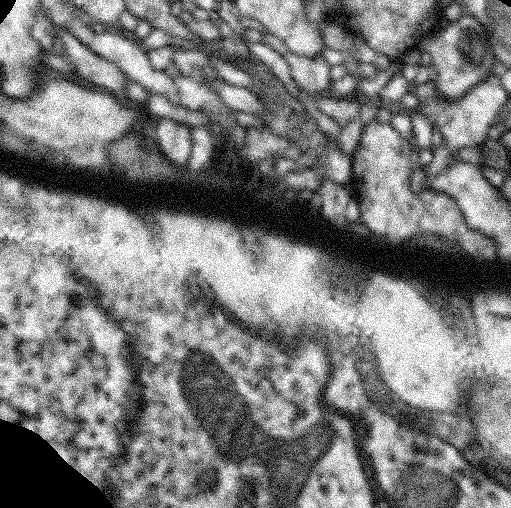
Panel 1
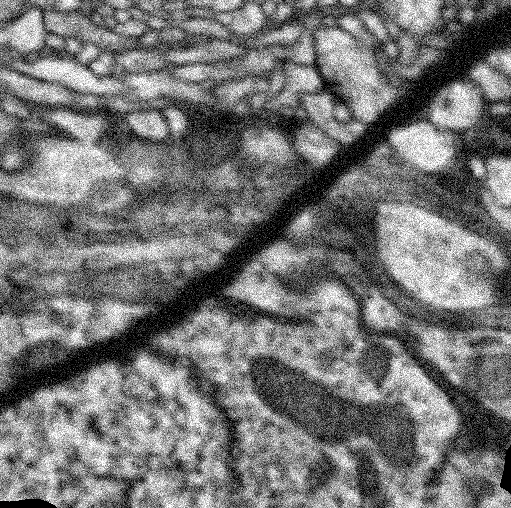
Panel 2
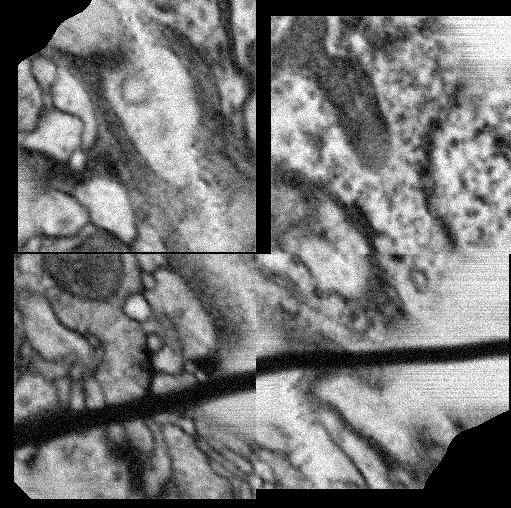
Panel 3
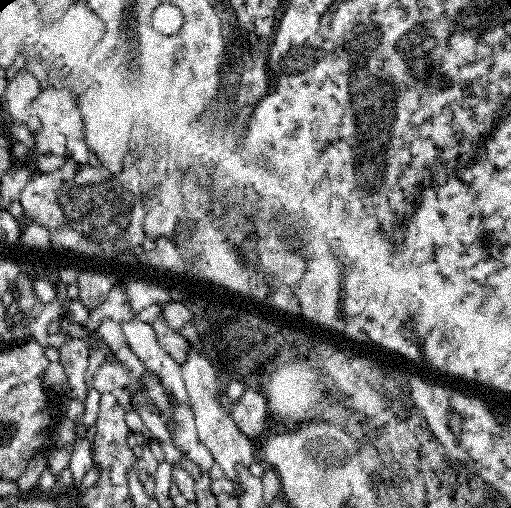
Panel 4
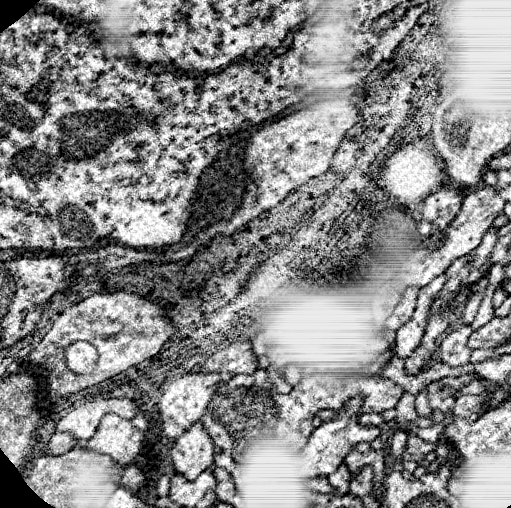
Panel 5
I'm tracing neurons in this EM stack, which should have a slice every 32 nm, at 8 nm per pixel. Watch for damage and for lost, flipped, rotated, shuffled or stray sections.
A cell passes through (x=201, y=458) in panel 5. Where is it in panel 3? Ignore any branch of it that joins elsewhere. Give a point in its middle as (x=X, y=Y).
(x=55, y=213)

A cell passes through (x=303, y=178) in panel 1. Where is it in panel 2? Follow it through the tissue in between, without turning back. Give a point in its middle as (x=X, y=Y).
(x=299, y=78)

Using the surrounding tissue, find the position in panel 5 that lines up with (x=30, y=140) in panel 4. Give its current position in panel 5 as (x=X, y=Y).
(x=211, y=506)

